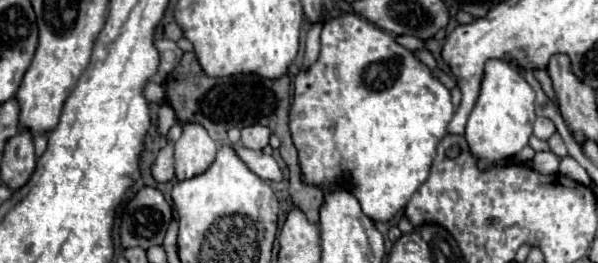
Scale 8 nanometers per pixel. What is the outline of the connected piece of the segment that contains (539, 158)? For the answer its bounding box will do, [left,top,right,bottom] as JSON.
[533,150,559,174]

